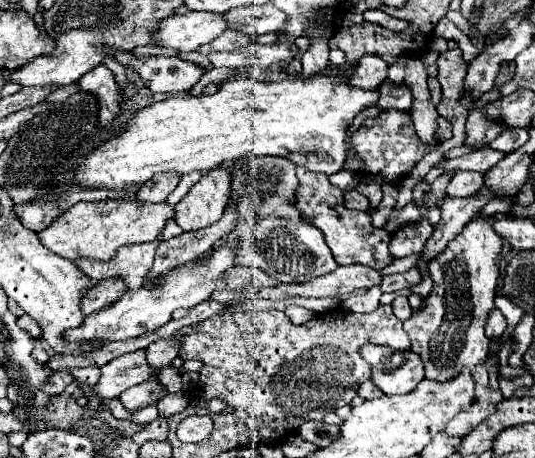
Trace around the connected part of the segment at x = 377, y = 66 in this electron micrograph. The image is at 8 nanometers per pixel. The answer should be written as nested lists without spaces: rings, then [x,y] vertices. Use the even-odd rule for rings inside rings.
[[[363,55],[351,79],[357,81],[359,87],[373,89],[373,87],[379,87],[387,79],[387,69],[389,65],[385,65],[385,61],[379,55]]]

